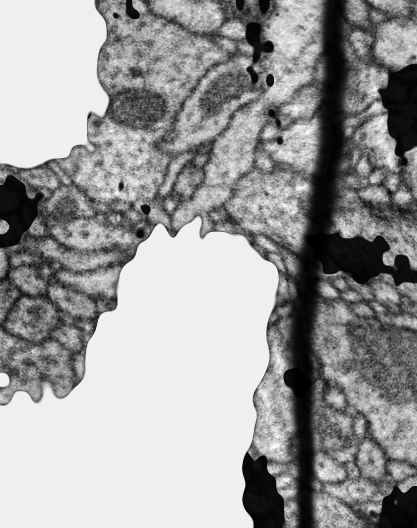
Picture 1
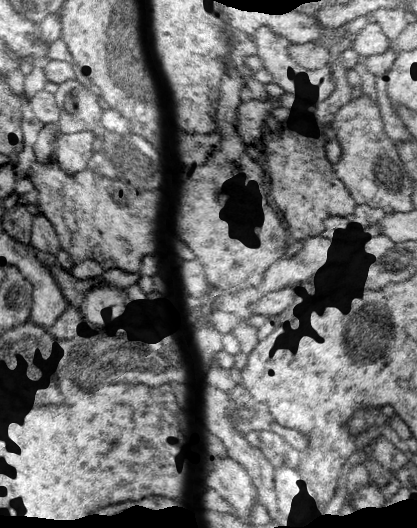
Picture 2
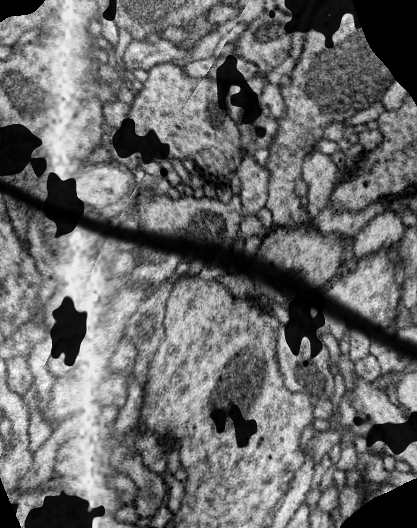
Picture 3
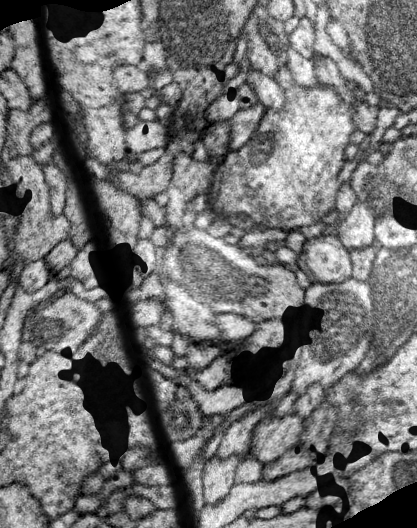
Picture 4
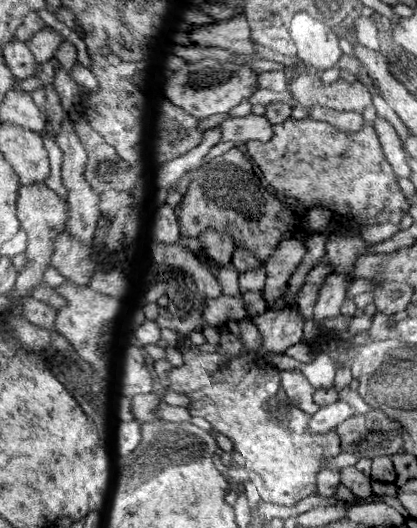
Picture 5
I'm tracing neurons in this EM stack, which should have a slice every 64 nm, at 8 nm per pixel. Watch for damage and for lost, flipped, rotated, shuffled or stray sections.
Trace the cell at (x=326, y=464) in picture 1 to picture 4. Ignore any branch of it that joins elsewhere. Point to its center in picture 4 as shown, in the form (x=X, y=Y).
(x=301, y=41)

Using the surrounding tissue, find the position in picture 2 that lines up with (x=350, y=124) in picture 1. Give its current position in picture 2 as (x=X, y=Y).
(x=324, y=117)

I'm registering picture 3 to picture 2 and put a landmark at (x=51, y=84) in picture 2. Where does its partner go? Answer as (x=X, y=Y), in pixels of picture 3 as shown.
(x=274, y=2)

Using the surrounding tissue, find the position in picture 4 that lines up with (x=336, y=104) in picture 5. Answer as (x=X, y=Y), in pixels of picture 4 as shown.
(x=42, y=192)

